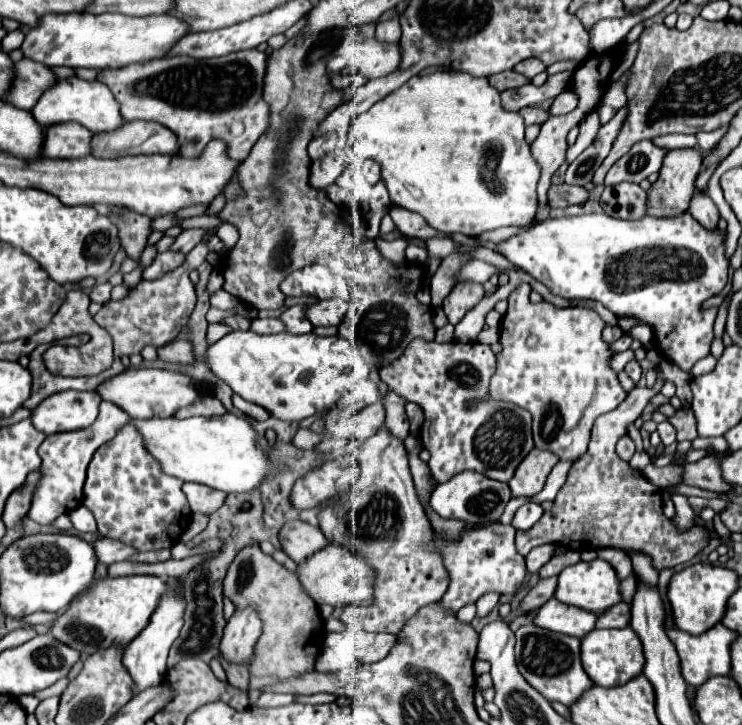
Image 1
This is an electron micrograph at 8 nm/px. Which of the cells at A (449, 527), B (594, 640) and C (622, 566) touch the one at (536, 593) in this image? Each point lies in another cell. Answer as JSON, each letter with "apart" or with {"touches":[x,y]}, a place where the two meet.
{"A":"apart","B":"apart","C":"apart"}

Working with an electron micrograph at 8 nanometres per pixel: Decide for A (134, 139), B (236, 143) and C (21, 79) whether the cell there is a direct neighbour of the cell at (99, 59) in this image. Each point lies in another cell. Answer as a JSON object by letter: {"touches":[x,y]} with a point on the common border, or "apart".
{"A":"apart","B":{"touches":[133,63]},"C":{"touches":[37,61]}}

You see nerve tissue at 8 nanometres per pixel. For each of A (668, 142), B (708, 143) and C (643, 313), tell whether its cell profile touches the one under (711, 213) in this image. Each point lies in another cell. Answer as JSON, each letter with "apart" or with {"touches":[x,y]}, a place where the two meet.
{"A":"apart","B":"apart","C":{"touches":[701,224]}}

